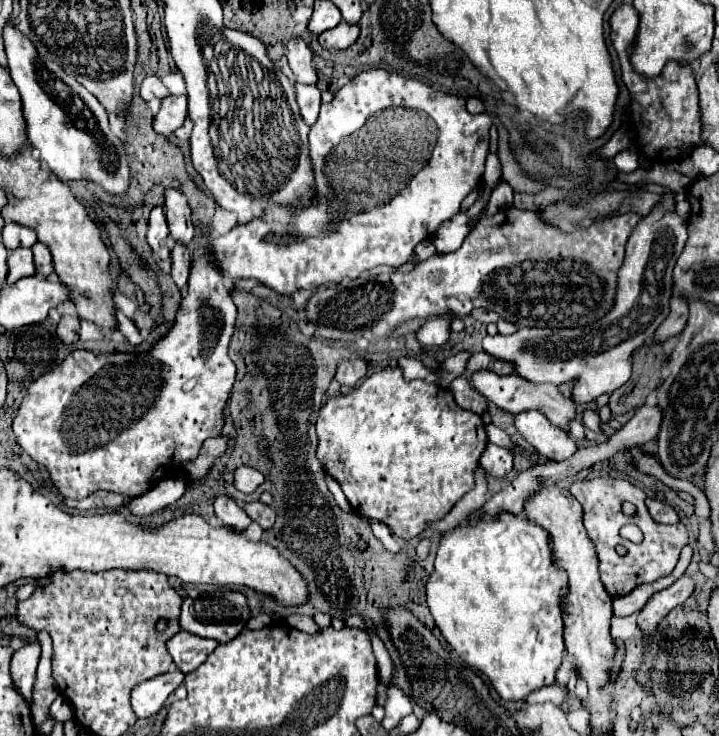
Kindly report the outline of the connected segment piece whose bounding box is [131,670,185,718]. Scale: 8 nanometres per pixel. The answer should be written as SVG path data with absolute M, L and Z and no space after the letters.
M171 670L155 678L149 678L143 684L137 684L131 692L131 706L137 718L149 718L157 714L163 708L167 696L183 684L183 678L185 678L183 672Z

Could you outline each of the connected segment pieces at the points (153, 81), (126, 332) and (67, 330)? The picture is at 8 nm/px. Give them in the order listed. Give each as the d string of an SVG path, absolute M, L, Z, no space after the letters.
M147 76L143 80L143 84L141 84L141 96L143 96L143 100L153 100L153 98L163 100L167 94L169 94L169 90L165 88L165 84L161 82L159 76Z
M115 310L115 318L117 318L117 328L119 332L129 340L129 344L139 344L141 342L141 334L139 334L139 328L135 326L133 320L129 320L121 310Z
M63 316L57 326L57 336L65 344L75 344L79 340L79 318L77 316Z

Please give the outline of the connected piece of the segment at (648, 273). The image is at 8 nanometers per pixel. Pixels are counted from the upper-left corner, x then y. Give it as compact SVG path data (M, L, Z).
M665 192L661 200L653 206L653 210L639 220L633 234L627 240L627 254L623 268L619 270L619 298L615 308L595 324L587 328L563 328L563 330L549 330L549 328L521 328L511 336L485 336L483 350L499 360L509 360L515 364L515 372L531 382L549 382L549 384L563 384L571 378L577 380L573 386L573 398L579 404L587 404L601 394L611 394L619 386L623 386L631 376L631 352L645 344L655 328L665 320L669 314L669 300L671 300L671 272L679 252L683 250L687 240L687 222L675 210L675 194Z

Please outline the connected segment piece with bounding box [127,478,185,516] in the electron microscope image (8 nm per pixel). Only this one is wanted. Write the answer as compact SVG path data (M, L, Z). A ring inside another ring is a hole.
M163 478L155 488L151 488L147 494L133 498L127 508L133 516L149 516L161 508L167 508L169 504L177 502L185 494L185 482L183 478Z

